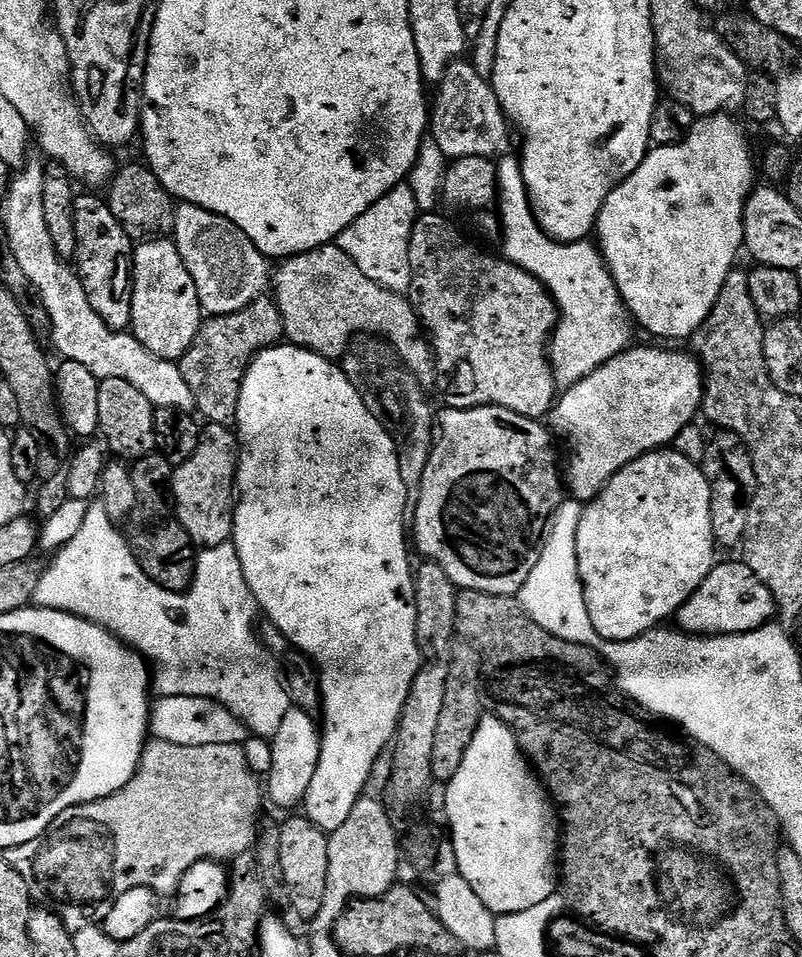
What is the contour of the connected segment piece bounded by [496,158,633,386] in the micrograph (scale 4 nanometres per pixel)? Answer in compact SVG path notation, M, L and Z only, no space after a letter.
M501 159L496 164L497 186L499 188L498 207L500 206L498 221L501 228L500 234L504 236L502 256L503 259L530 273L537 282L543 284L545 290L555 300L558 319L556 330L550 341L552 375L557 385L571 386L577 384L582 378L594 374L594 370L598 370L606 362L610 362L618 353L628 351L633 343L633 325L630 323L630 313L624 306L624 299L620 297L619 290L612 283L608 265L605 264L603 255L595 243L579 240L577 244L561 244L559 240L552 239L541 229L535 214L532 213L532 204L528 200L528 191L520 169L520 160L510 159Z

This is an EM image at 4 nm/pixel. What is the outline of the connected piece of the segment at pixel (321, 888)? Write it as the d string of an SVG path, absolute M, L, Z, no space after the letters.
M300 814L280 824L279 849L281 851L281 868L279 878L284 879L284 888L288 891L288 900L292 908L304 919L304 922L317 919L328 900L327 866L328 839L327 833L321 831L308 817Z

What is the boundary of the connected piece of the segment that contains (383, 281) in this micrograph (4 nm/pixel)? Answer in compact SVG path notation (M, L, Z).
M406 182L399 184L390 190L390 194L378 198L366 214L350 222L334 243L347 254L350 262L354 262L354 266L358 266L358 270L362 270L362 274L366 274L366 278L370 278L370 282L378 282L378 286L391 292L406 294L412 285L410 234L418 213L411 186Z

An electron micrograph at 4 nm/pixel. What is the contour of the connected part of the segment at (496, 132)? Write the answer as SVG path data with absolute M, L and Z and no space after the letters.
M458 60L449 65L440 83L436 86L436 98L433 97L430 110L430 135L438 143L447 160L458 160L462 157L502 158L512 146L512 126L498 102L491 83L481 78L473 63Z

